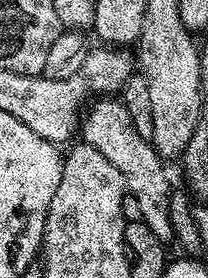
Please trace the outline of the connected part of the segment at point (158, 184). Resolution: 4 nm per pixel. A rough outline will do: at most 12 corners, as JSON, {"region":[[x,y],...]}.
{"region":[[95,98],[81,142],[123,175],[156,237],[173,240],[167,164],[121,98]]}

